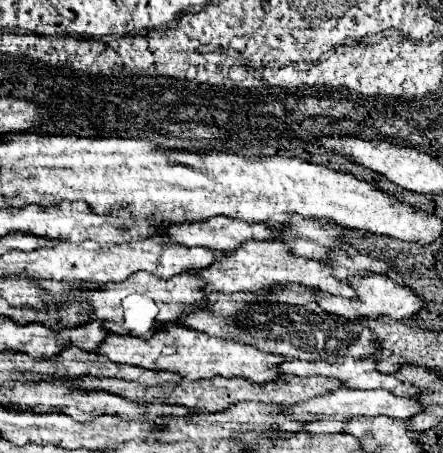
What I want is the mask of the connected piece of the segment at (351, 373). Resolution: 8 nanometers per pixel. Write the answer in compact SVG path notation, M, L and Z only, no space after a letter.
M336 356L334 360L290 360L280 364L282 374L294 376L328 376L344 382L346 388L386 388L396 392L396 396L416 396L420 388L414 384L402 382L394 374L382 374L376 368L374 358L354 359L348 356Z

